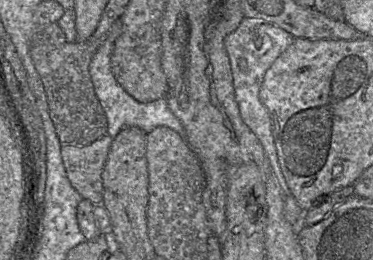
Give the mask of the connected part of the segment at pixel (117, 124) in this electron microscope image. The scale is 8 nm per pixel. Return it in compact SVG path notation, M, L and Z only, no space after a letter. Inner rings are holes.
M119 18L112 25L104 43L98 48L89 66L89 74L94 92L107 118L107 135L113 139L126 127L137 127L146 134L159 126L166 126L184 135L184 128L179 119L169 109L165 98L142 103L134 99L116 80L111 68L111 55L115 41L122 31L122 21Z

